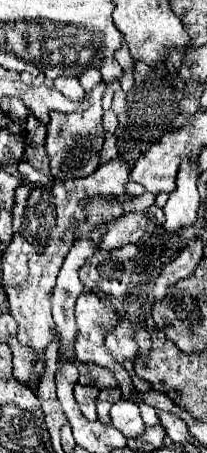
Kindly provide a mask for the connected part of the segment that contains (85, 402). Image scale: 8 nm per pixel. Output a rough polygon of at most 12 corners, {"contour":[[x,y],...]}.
{"contour":[[75,386],[83,416],[97,420],[95,412],[97,394],[95,386]]}

